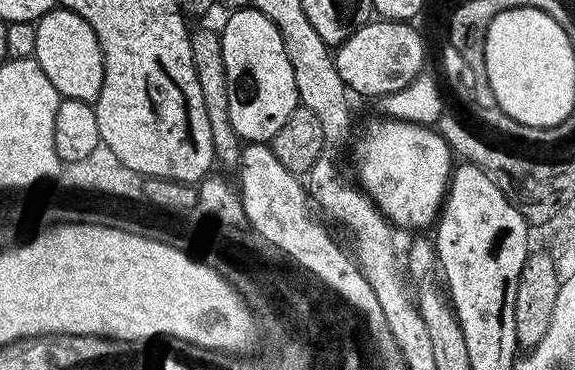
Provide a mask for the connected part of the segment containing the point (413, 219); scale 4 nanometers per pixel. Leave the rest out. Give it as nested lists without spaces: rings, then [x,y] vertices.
[[[380,119],[368,126],[367,133],[359,141],[358,139],[354,141],[354,144],[356,143],[355,172],[359,175],[357,184],[367,193],[367,197],[374,202],[375,207],[382,212],[383,217],[396,229],[415,228],[423,220],[423,212],[419,208],[442,209],[447,194],[447,185],[451,182],[453,153],[447,141],[434,127],[397,119]]]

